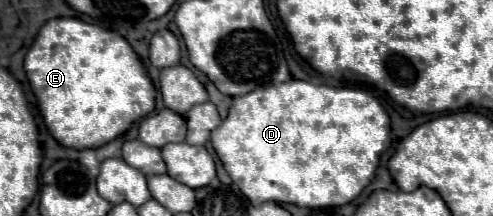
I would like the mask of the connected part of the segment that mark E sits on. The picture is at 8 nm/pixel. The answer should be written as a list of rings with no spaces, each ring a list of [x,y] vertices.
[[[53,18],[37,34],[33,46],[25,56],[25,72],[29,84],[39,100],[45,126],[51,136],[67,148],[99,148],[117,136],[125,134],[133,122],[145,118],[155,110],[155,86],[143,66],[141,58],[129,42],[115,30],[83,22],[79,18]]]

